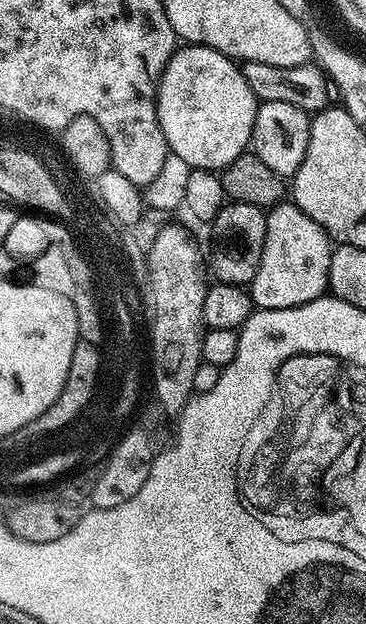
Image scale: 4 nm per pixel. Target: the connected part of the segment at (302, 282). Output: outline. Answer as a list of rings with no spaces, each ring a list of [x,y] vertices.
[[[282,200],[266,213],[267,240],[263,260],[251,283],[251,297],[259,310],[282,310],[322,297],[329,290],[329,269],[334,247],[321,225],[289,200]]]

